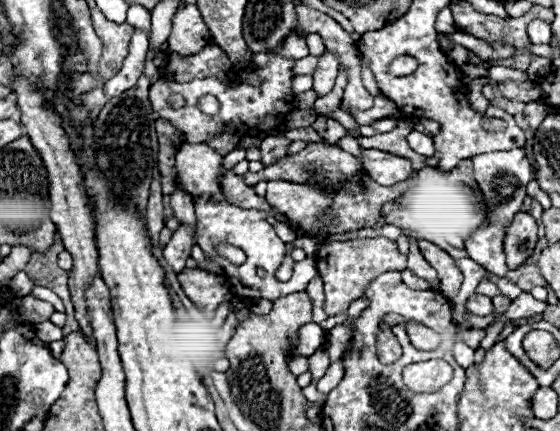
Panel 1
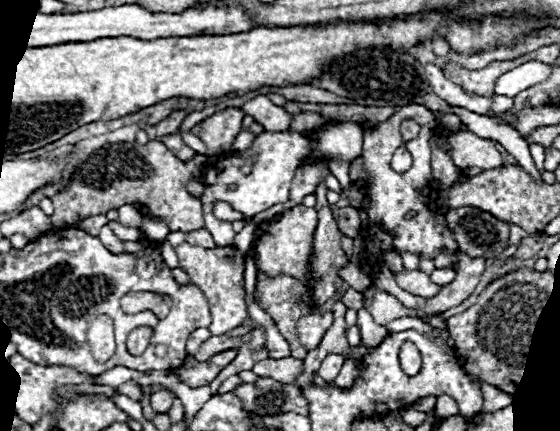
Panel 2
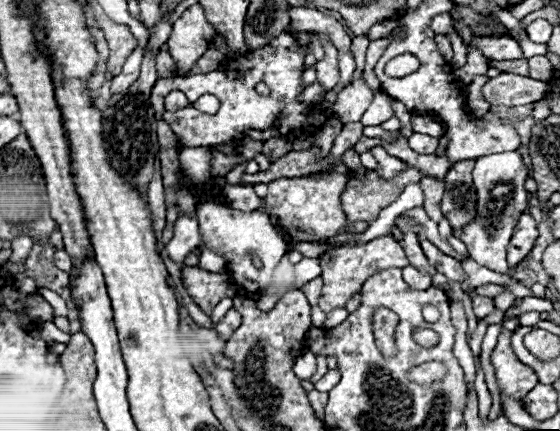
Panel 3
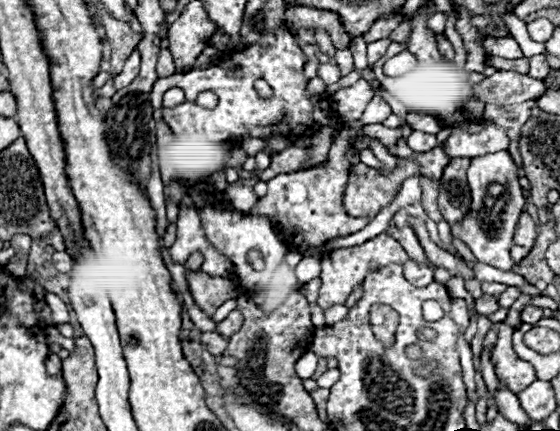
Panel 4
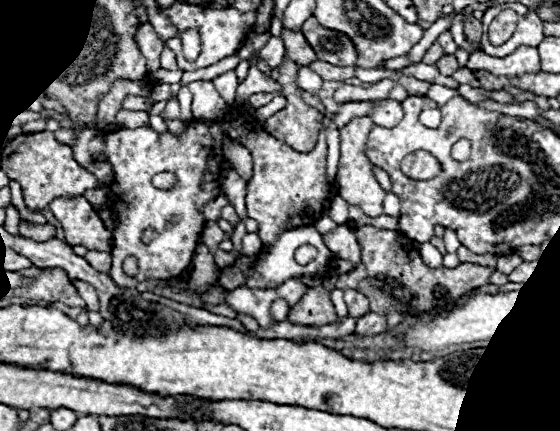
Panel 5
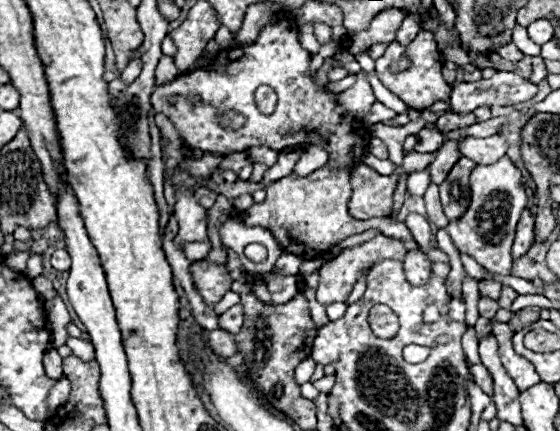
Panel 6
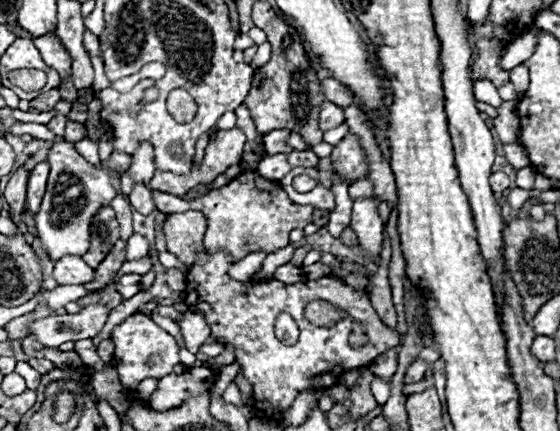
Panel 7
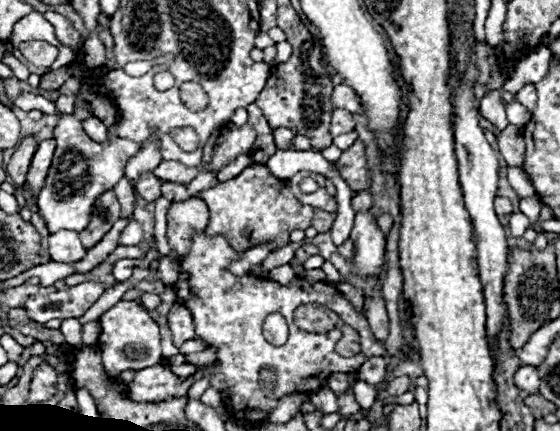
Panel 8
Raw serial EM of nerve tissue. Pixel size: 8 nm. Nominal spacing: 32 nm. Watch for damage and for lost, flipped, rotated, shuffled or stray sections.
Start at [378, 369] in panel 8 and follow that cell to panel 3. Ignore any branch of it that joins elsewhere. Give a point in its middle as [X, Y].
[166, 68]

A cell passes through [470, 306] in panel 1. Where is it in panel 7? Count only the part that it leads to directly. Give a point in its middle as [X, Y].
[77, 113]

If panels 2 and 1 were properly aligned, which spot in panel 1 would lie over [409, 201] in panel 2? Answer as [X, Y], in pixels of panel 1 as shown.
[246, 90]

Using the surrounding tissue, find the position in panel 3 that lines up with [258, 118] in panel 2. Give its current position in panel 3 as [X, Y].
[187, 252]

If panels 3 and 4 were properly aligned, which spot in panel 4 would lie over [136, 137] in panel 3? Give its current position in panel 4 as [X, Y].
[134, 137]

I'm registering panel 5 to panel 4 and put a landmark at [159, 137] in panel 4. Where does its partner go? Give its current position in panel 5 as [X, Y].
[162, 293]

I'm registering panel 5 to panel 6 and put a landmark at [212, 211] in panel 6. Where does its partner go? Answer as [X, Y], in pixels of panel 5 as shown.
[248, 276]

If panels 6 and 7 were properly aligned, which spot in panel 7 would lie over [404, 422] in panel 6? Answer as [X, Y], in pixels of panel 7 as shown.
[169, 1]

